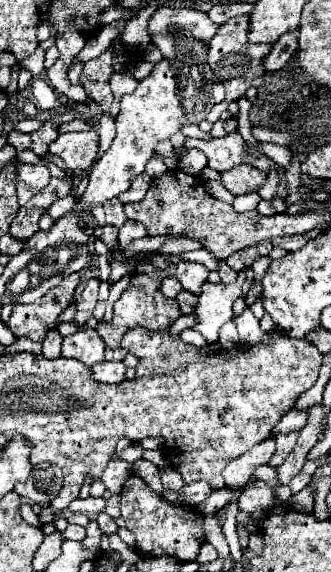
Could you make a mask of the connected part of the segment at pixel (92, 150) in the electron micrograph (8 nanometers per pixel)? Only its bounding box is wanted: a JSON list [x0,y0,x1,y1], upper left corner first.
[50,130,98,172]

